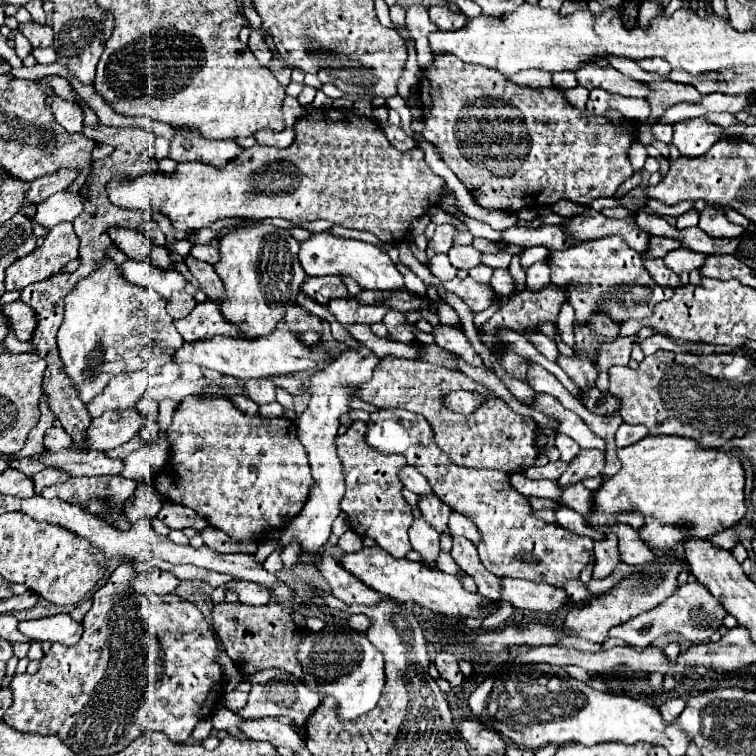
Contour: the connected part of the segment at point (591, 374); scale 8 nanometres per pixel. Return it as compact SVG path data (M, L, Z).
M560 356L558 360L558 366L574 380L574 384L580 388L580 390L586 390L586 388L594 388L596 384L596 378L598 378L598 372L594 368L594 364L590 360L584 360L584 358L576 358L576 356Z

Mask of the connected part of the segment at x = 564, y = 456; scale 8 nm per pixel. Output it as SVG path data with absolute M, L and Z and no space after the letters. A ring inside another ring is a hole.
M556 434L556 448L560 450L562 462L570 462L580 452L578 444L574 444L574 440L570 440L568 436L562 436L562 434Z

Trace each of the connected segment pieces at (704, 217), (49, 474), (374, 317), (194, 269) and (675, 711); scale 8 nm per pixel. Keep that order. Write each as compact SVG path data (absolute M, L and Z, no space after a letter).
M706 208L700 212L700 224L698 224L708 236L714 236L714 238L738 238L744 228L740 224L734 224L734 222L728 222L726 216L716 210L716 208Z
M46 468L46 470L40 470L38 474L34 474L34 490L36 494L40 494L46 486L52 486L52 484L58 484L58 482L64 482L68 480L70 476L60 472L60 470L54 470L54 468Z
M354 298L330 300L328 310L342 326L352 326L352 324L370 326L374 322L382 322L384 314L388 312L388 308L384 306L366 306L366 304L356 302Z
M186 256L186 266L194 274L194 278L200 284L200 290L210 298L210 300L222 300L222 280L218 280L218 274L214 268L206 262L198 262L192 256Z
M672 698L672 700L664 702L658 710L662 710L660 714L662 714L664 718L668 718L668 722L670 722L672 718L676 718L676 716L684 710L684 706L686 706L686 702L684 702L682 698Z

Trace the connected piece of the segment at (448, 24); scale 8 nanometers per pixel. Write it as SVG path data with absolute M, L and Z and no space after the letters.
M448 6L428 8L428 12L430 12L430 20L438 26L438 30L458 30L466 24L466 16L452 12Z

